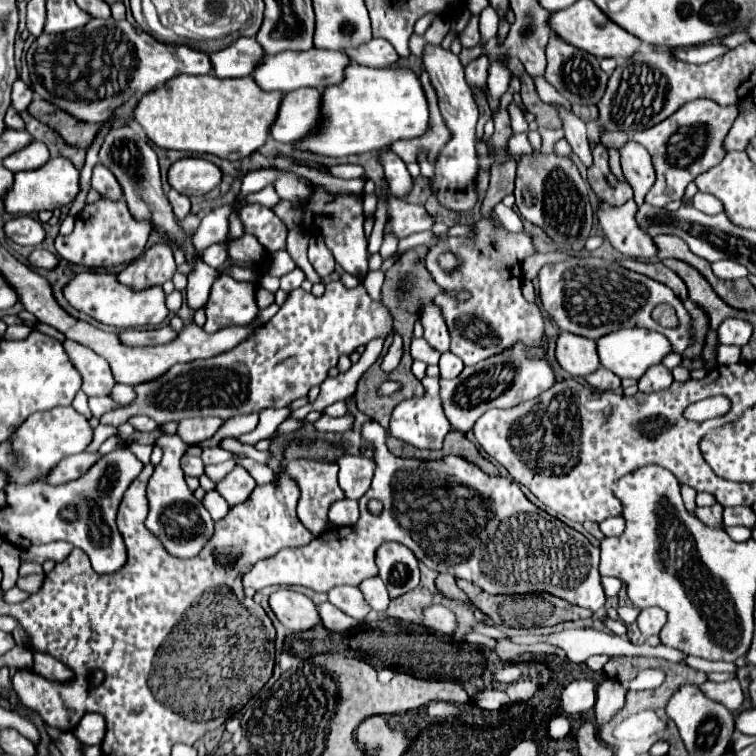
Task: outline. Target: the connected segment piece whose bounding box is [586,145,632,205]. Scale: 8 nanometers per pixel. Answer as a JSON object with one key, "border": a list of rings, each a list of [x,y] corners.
{"border":[[[596,145],[592,155],[594,163],[586,171],[586,179],[594,195],[606,205],[624,205],[628,199],[632,199],[630,185],[616,181],[608,169],[608,149],[604,145]]]}

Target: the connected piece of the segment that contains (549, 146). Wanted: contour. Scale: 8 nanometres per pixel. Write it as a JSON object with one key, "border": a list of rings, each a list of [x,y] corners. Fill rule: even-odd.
{"border":[[[538,129],[540,131],[540,135],[542,135],[542,153],[552,153],[552,149],[554,149],[554,143],[558,141],[558,139],[562,139],[564,137],[564,131],[562,129],[558,129],[558,131],[552,131],[552,129]]]}

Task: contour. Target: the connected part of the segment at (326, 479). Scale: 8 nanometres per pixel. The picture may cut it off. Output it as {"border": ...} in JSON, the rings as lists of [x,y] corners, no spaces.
{"border":[[[292,461],[288,465],[288,473],[300,485],[300,501],[298,501],[298,517],[302,525],[320,535],[326,529],[326,515],[332,503],[344,499],[344,491],[336,481],[338,465],[320,463],[320,461]]]}

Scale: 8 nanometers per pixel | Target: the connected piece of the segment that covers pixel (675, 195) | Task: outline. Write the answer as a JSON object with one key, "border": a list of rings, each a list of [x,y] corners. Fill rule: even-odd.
{"border":[[[696,99],[682,105],[672,117],[662,123],[636,133],[632,139],[648,149],[652,163],[656,167],[656,183],[646,195],[646,203],[654,207],[664,207],[670,201],[680,201],[686,187],[704,171],[718,165],[726,151],[724,139],[736,119],[736,105],[716,105],[716,101]]]}

